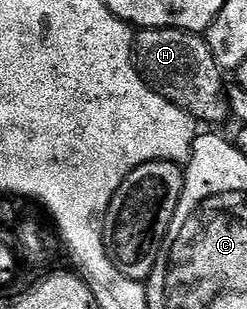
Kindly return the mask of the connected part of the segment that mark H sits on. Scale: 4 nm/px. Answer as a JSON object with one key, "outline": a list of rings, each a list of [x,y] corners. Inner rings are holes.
{"outline":[[[149,27],[135,37],[135,61],[147,84],[161,97],[175,103],[192,119],[203,123],[223,123],[231,115],[228,88],[223,88],[225,73],[213,57],[206,38],[176,27]]]}

